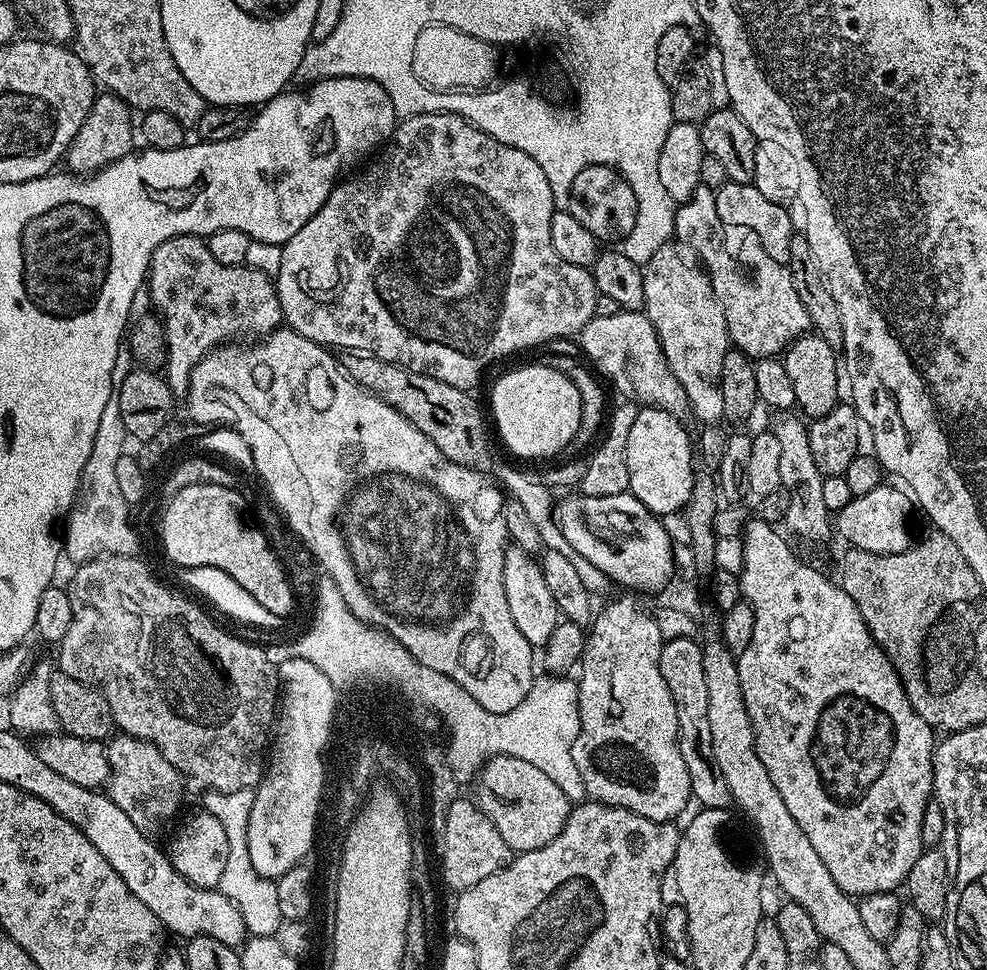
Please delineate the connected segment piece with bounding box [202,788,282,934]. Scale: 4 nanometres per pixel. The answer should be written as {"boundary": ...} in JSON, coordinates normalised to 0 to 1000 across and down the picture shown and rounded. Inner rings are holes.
{"boundary":[[[246,812],[236,816],[208,815],[206,836],[212,837],[221,843],[226,858],[230,863],[232,879],[229,886],[229,895],[225,899],[222,920],[241,938],[245,944],[248,962],[251,963],[277,963],[285,960],[286,945],[282,938],[282,918],[279,910],[262,903],[253,889],[253,878],[249,872],[249,856],[253,845],[253,831],[255,830],[255,812]]]}

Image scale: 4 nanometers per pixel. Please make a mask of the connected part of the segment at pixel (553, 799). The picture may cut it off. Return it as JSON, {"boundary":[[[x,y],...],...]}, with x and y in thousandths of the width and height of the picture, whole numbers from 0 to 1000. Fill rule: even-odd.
{"boundary":[[[495,779],[485,796],[480,828],[502,852],[505,860],[509,860],[509,868],[513,868],[513,872],[519,875],[520,879],[545,876],[565,864],[565,860],[573,852],[582,829],[573,823],[573,819],[569,819],[569,814],[565,814],[561,806],[557,806],[553,798],[549,798],[549,794],[545,794],[545,790],[537,790],[537,786],[529,786],[529,781],[520,779]]]}

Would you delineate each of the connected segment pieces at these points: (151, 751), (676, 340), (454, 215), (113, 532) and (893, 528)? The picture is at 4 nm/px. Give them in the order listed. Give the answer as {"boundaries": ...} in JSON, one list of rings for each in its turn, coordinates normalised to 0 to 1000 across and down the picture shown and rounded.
{"boundaries":[[[[122,757],[114,760],[107,770],[112,790],[107,819],[132,843],[142,859],[157,862],[182,833],[185,801],[178,792],[172,790],[168,781],[164,781],[163,775],[151,763]]],[[[680,251],[672,252],[659,266],[659,270],[651,273],[650,320],[667,344],[676,375],[695,406],[700,428],[705,428],[710,433],[710,438],[721,439],[734,433],[729,390],[732,372],[740,361],[738,338],[735,336],[735,325],[732,324],[730,315],[722,303],[722,295],[716,281],[689,266],[682,254]]],[[[441,115],[406,123],[396,144],[388,149],[381,163],[373,177],[365,177],[354,186],[345,185],[322,221],[318,221],[318,225],[314,225],[314,229],[310,229],[310,233],[306,233],[306,237],[302,237],[302,241],[298,241],[298,245],[291,247],[283,257],[284,277],[278,280],[278,292],[288,325],[287,333],[297,342],[336,361],[344,359],[382,367],[396,375],[427,384],[430,388],[444,390],[444,394],[478,402],[490,379],[496,378],[502,371],[519,367],[530,359],[543,359],[554,351],[583,347],[604,325],[606,302],[599,279],[569,270],[557,249],[557,229],[564,214],[552,179],[536,160],[503,145],[464,118]]],[[[109,443],[102,444],[100,456],[93,462],[93,470],[87,476],[83,492],[83,510],[79,519],[68,529],[69,545],[63,548],[63,569],[74,577],[74,582],[86,581],[100,573],[136,573],[143,567],[142,557],[134,545],[134,536],[130,533],[132,521],[124,513],[117,496],[116,480],[120,472],[127,469],[128,462],[118,449]]],[[[893,501],[881,505],[881,509],[864,511],[851,528],[846,529],[845,544],[851,547],[856,562],[886,571],[910,571],[920,565],[920,531],[924,524],[926,528],[926,520],[919,506],[909,503]]]]}

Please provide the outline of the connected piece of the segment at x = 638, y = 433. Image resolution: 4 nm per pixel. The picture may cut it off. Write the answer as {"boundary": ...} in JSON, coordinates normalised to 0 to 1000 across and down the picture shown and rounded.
{"boundary":[[[652,419],[647,422],[642,431],[642,439],[638,439],[638,452],[634,452],[634,485],[638,489],[636,506],[650,522],[655,522],[667,533],[680,528],[688,528],[697,522],[701,513],[701,478],[703,482],[703,454],[693,442],[694,434],[682,425],[670,421]]]}

